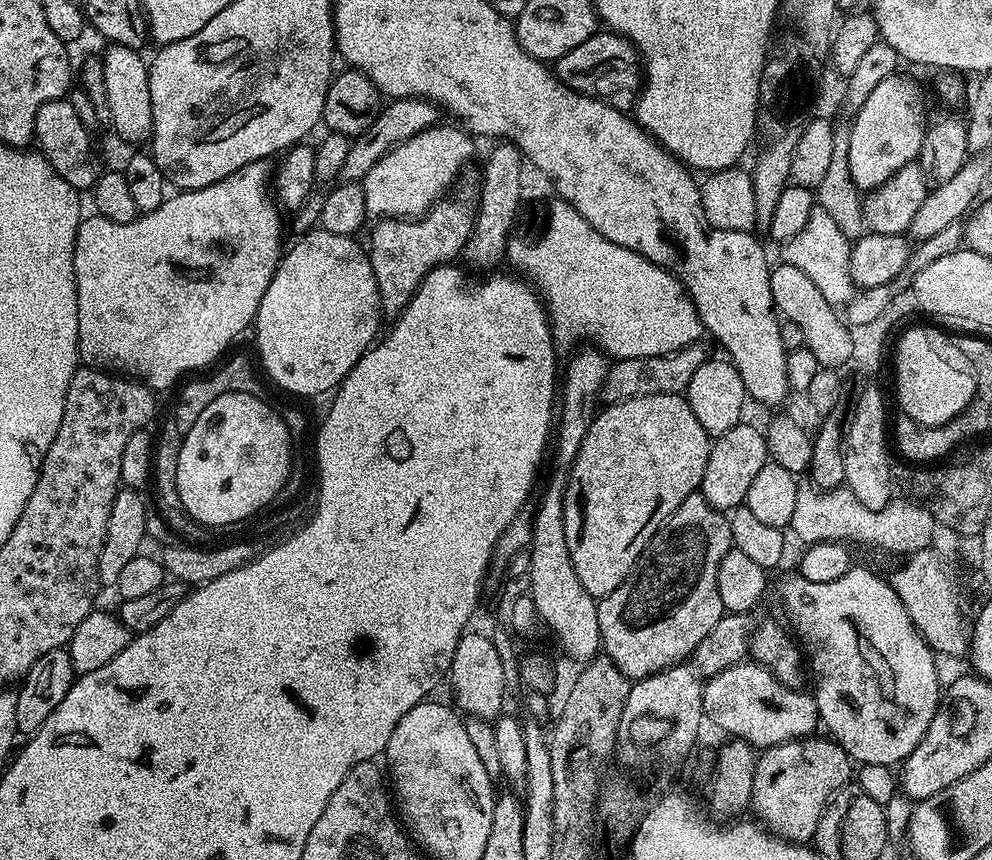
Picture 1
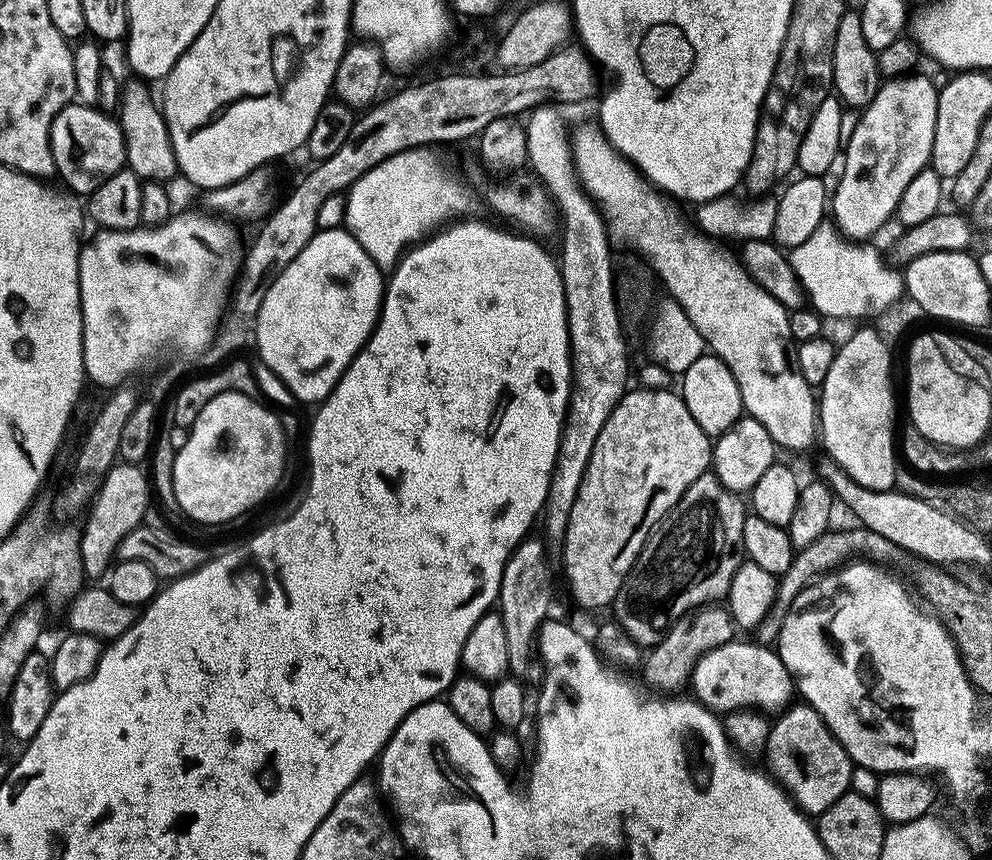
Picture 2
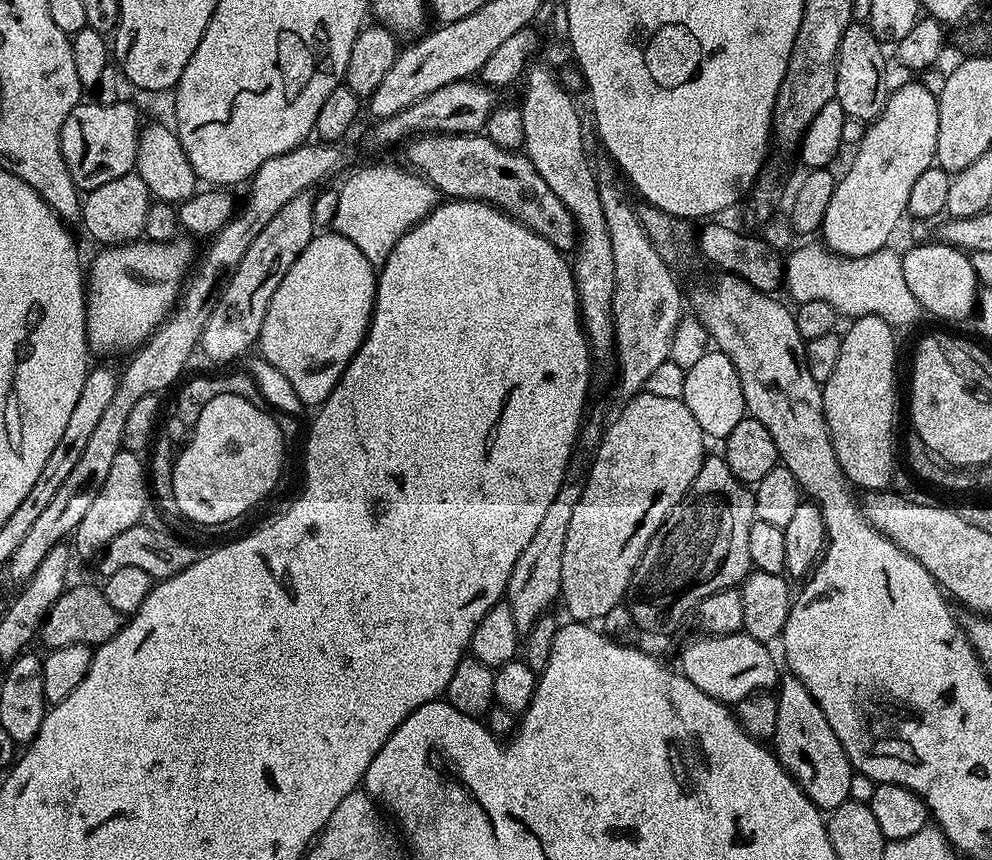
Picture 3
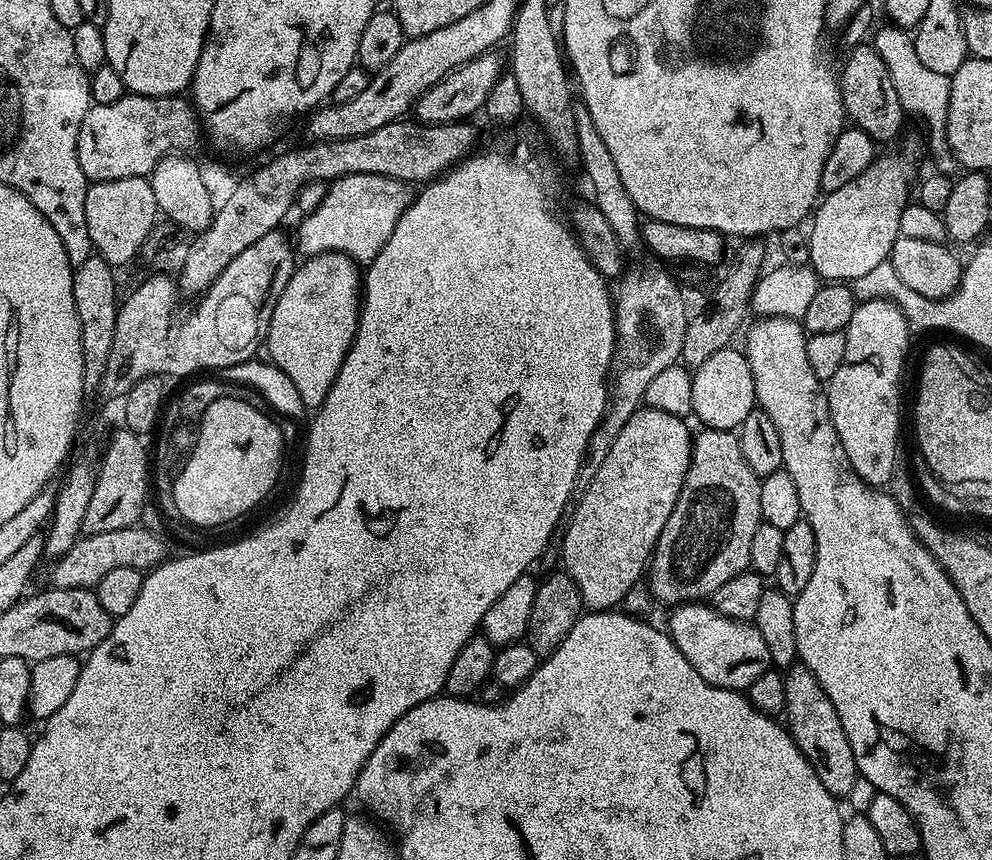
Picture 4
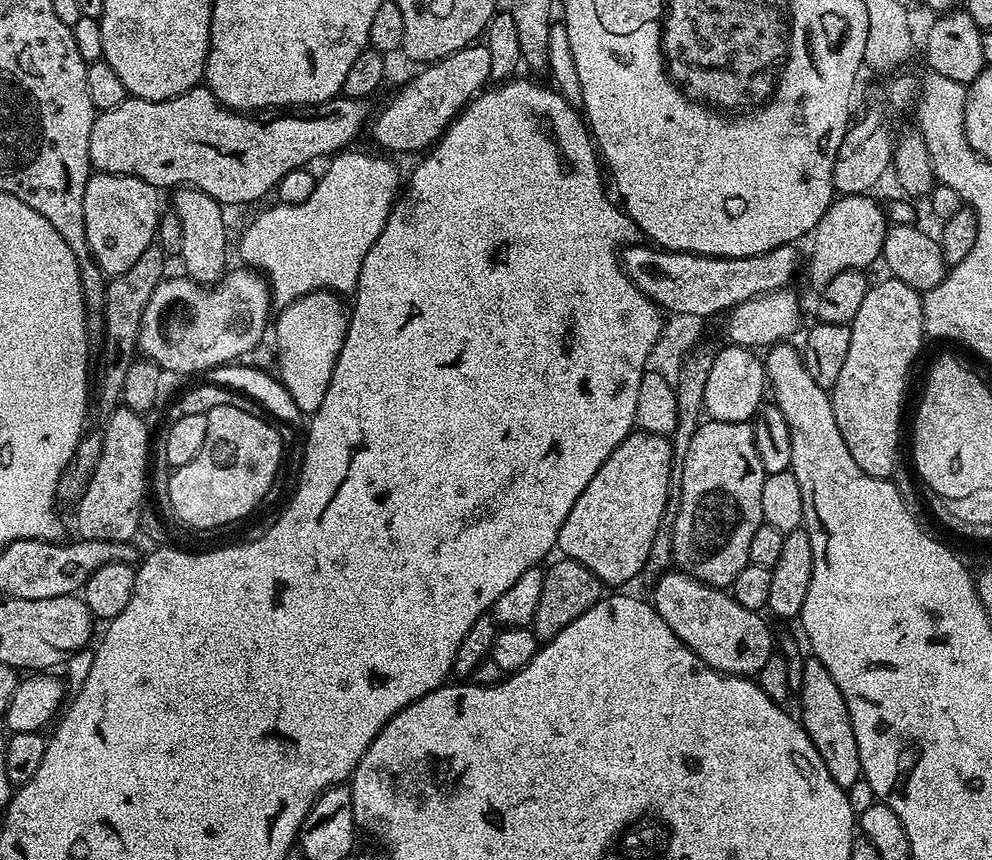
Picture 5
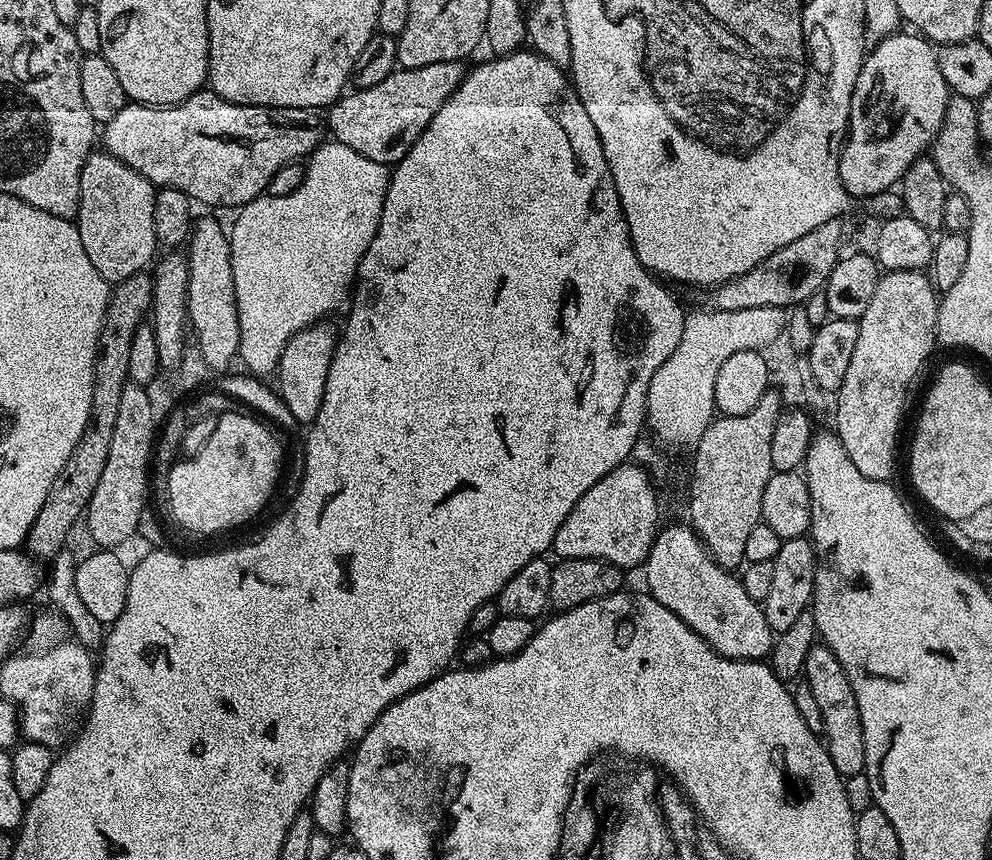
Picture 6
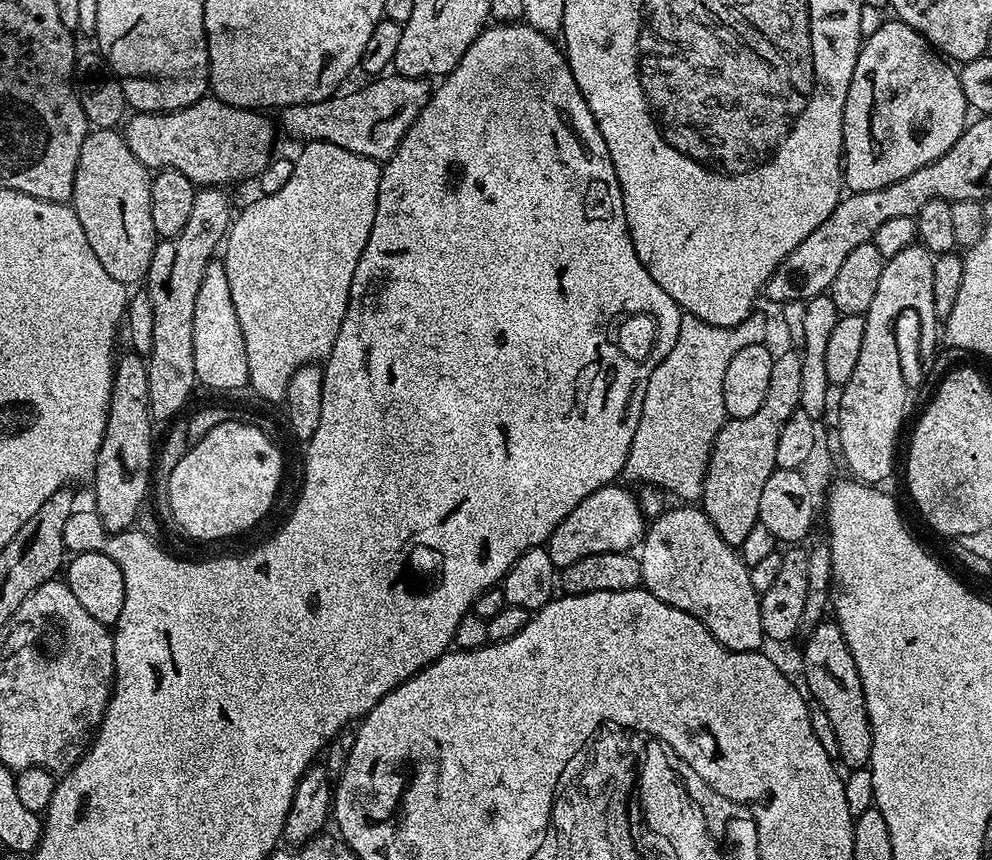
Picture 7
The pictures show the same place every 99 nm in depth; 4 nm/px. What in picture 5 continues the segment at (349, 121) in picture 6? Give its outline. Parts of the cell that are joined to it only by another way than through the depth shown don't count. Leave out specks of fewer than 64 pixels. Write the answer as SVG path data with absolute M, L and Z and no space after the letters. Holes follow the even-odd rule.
M482 42L467 44L462 50L458 50L441 60L433 60L431 64L421 67L419 71L420 73L413 80L406 81L385 102L384 109L377 116L375 113L374 119L371 121L370 132L372 128L372 136L376 139L377 146L385 148L385 150L380 149L385 153L416 152L415 154L420 154L431 149L436 141L443 136L445 130L451 126L452 121L460 115L461 110L472 103L481 92L485 91L486 85L492 80L490 50Z

